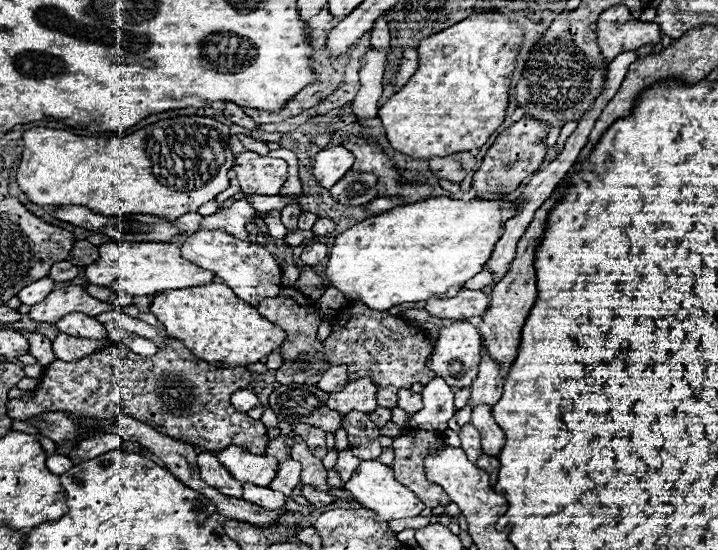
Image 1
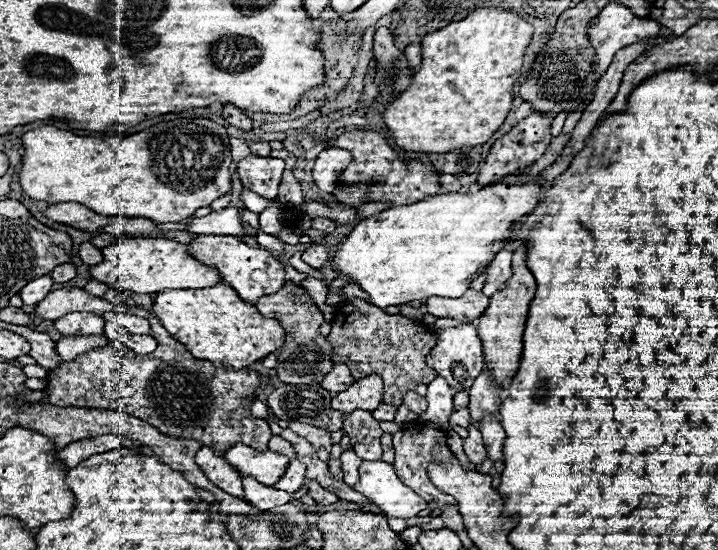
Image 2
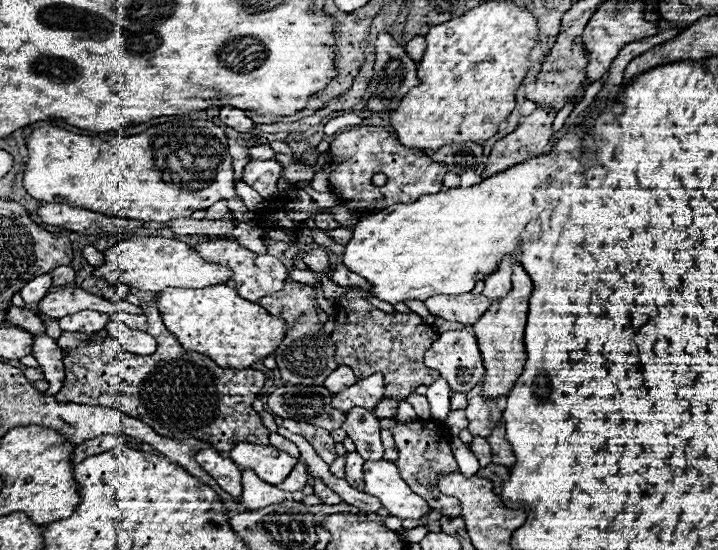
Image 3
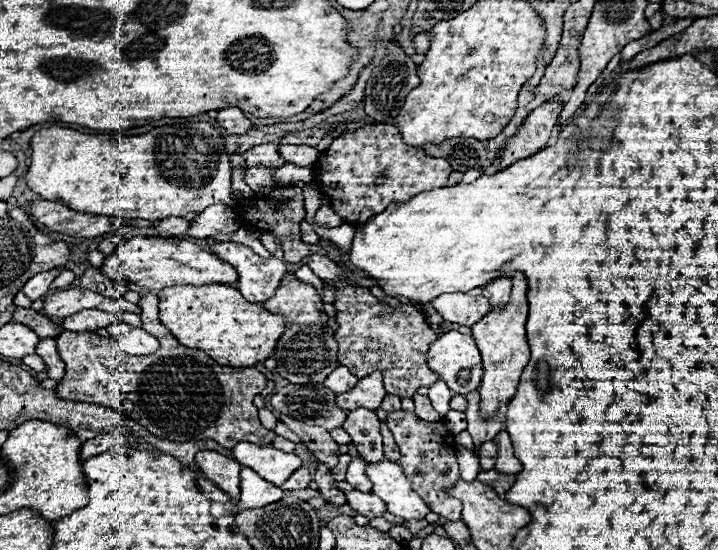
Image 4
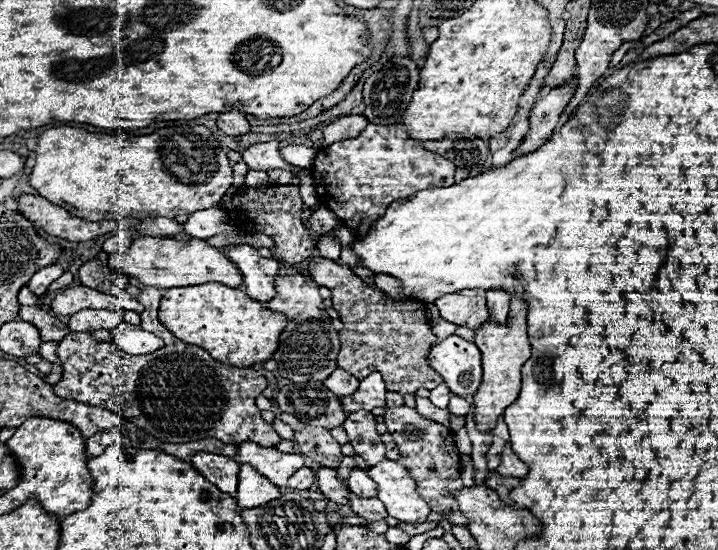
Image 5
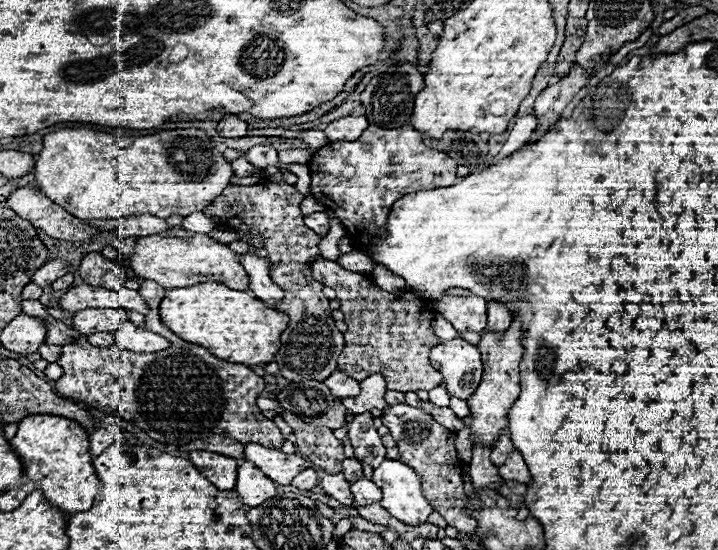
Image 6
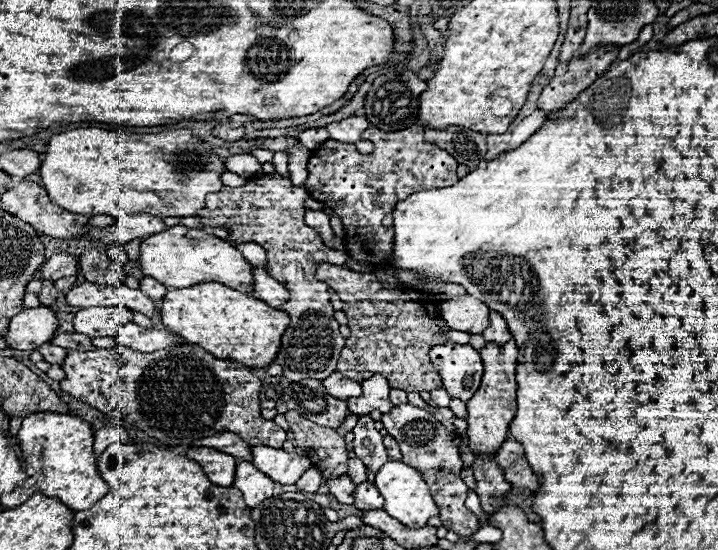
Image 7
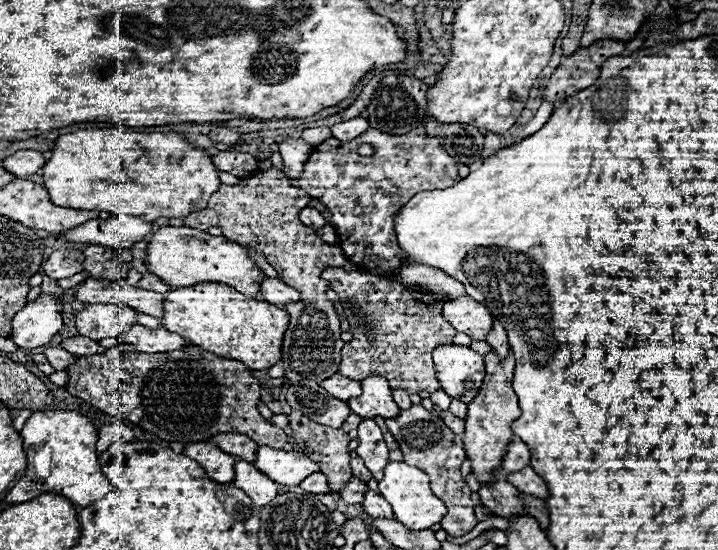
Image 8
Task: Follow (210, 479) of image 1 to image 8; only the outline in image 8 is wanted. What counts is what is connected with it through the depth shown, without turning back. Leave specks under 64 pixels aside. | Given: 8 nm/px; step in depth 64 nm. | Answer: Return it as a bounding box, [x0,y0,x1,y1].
[184,442,236,484]

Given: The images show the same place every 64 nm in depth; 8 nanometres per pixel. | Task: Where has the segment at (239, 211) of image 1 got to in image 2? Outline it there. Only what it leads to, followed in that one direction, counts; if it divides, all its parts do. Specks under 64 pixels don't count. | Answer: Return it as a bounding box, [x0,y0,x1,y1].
[186,206,244,236]

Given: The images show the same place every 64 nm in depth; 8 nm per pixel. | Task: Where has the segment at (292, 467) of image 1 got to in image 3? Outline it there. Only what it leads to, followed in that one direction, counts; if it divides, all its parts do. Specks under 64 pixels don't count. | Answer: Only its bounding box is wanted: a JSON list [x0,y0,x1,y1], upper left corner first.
[278,462,308,492]

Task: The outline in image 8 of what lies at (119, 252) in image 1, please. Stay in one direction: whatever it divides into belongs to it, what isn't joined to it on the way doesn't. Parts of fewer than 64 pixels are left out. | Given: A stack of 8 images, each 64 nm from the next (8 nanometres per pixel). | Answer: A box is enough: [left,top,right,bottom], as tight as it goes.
[146,226,266,298]

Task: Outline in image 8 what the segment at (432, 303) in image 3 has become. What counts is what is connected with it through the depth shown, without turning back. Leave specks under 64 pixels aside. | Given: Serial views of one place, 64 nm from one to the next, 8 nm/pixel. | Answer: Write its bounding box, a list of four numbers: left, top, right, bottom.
[444,296,494,340]

